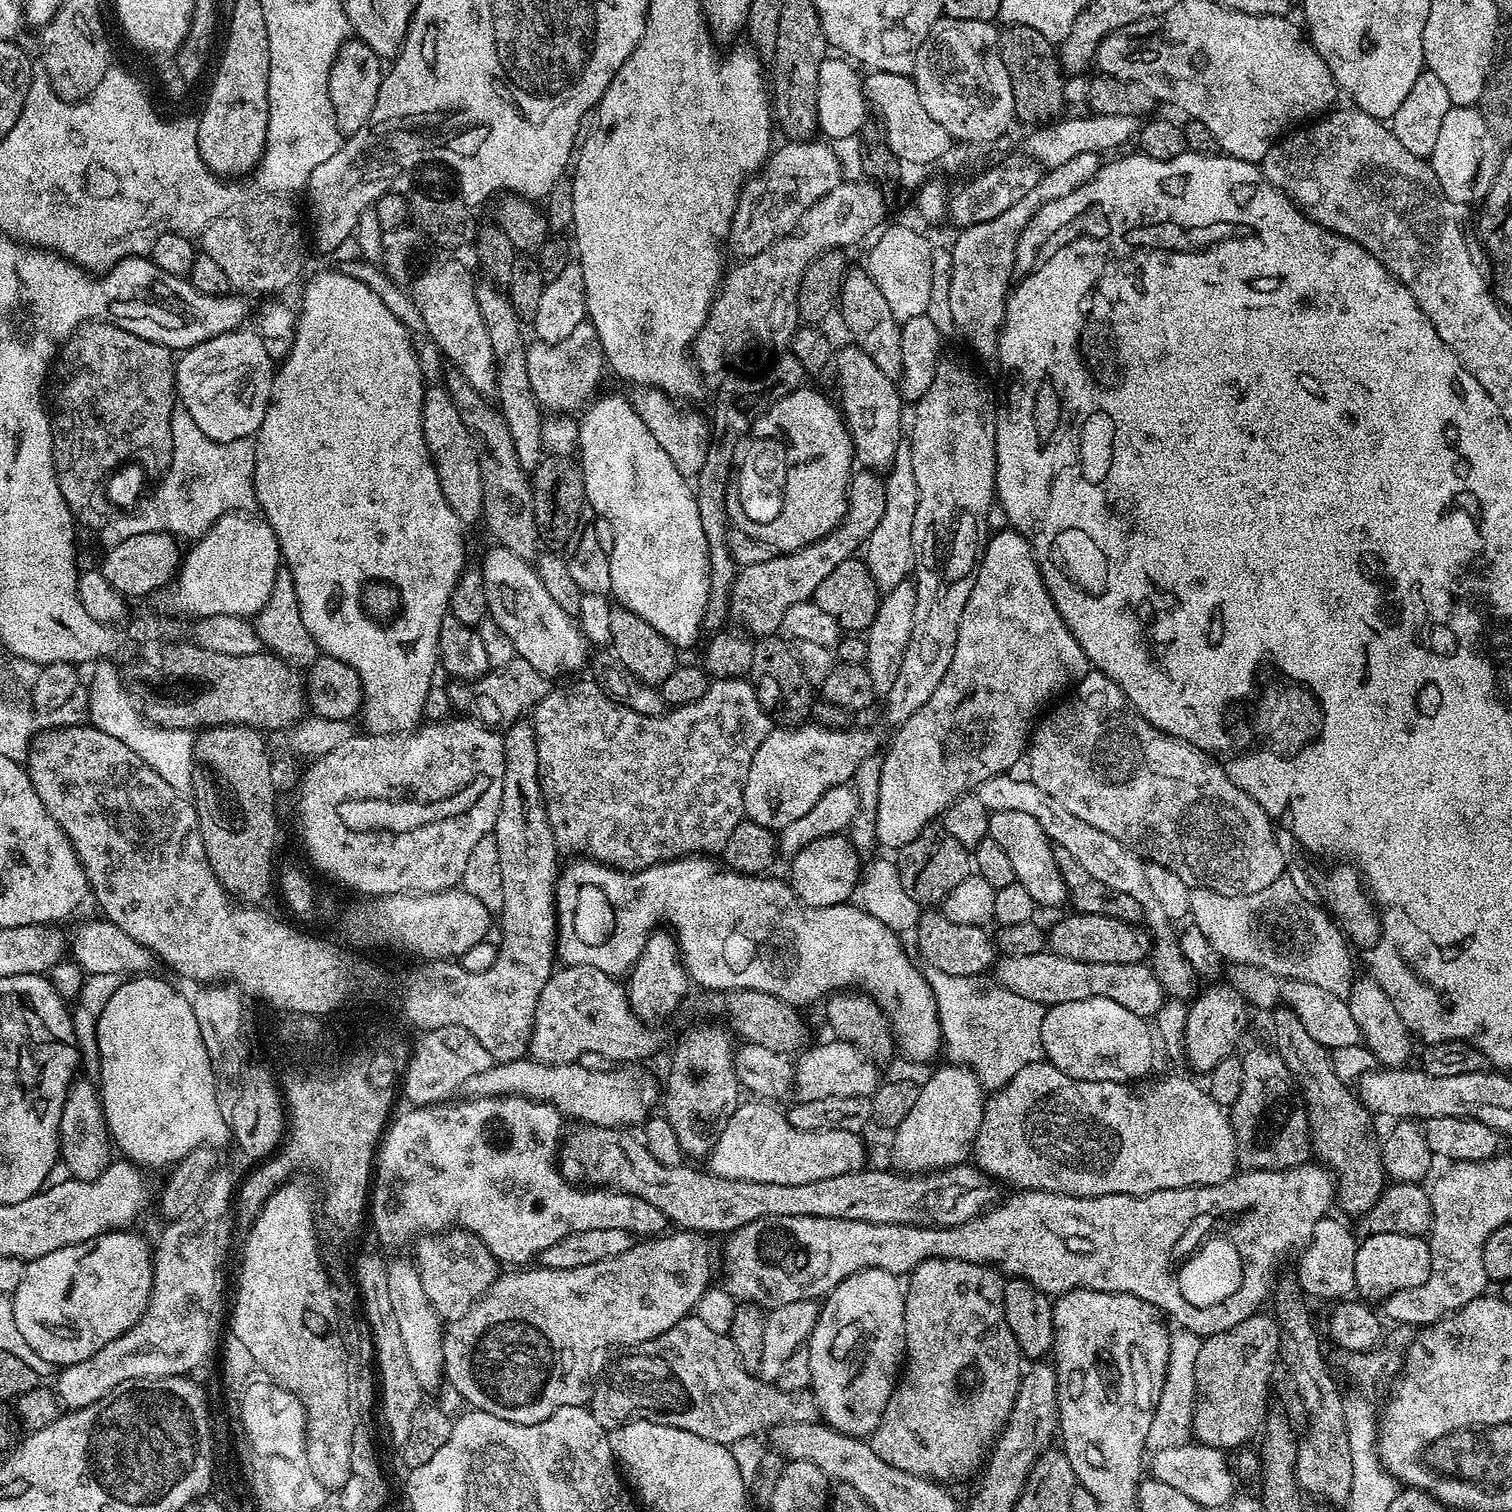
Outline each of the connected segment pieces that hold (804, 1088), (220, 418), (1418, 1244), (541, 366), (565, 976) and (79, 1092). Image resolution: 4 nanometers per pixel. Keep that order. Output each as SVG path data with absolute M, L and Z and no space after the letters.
M829 1039L829 1044L805 1047L794 1060L794 1094L796 1100L817 1100L827 1096L871 1097L881 1083L881 1069L875 1060L845 1040Z
M259 331L223 332L193 348L183 349L175 361L176 395L198 430L219 444L255 437L272 398L274 361L262 346Z
M1374 1234L1373 1236L1365 1235L1363 1239L1356 1245L1354 1282L1356 1292L1365 1301L1382 1302L1390 1294L1398 1290L1422 1286L1422 1282L1430 1278L1430 1250L1424 1236Z
M585 322L574 326L573 332L557 344L529 343L526 348L526 370L541 409L552 414L568 414L573 411L571 408L579 409L593 395L591 392L595 390L600 375L606 372L598 330Z
M560 966L542 986L538 1006L534 1014L532 1037L528 1040L531 1059L543 1064L570 1064L581 1059L583 1052L605 1056L608 1062L632 1062L652 1052L652 1036L644 1032L645 1021L632 1012L625 985L617 977L598 970L594 966Z
M77 1078L68 1088L62 1118L59 1119L59 1150L59 1159L65 1164L67 1173L78 1181L100 1178L114 1159L114 1145L105 1121L104 1105L100 1101L99 1089L91 1079Z

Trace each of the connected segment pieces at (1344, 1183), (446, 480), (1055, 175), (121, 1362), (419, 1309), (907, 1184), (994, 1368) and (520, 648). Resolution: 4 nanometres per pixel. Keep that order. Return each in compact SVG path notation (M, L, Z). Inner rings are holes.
M1280 1006L1271 1016L1271 1043L1274 1051L1282 1058L1282 1062L1286 1062L1286 1070L1290 1070L1304 1095L1304 1108L1308 1112L1308 1128L1312 1131L1315 1159L1335 1177L1335 1207L1340 1207L1345 1212L1345 1217L1359 1218L1370 1210L1370 1206L1384 1193L1386 1187L1386 1173L1380 1157L1380 1140L1372 1133L1373 1113L1365 1108L1359 1095L1338 1078L1331 1062L1331 1051L1306 1031L1306 1026L1302 1026L1302 1018L1298 1018L1294 1010Z
M427 385L424 389L424 405L422 406L422 430L426 438L428 453L436 467L436 473L442 486L444 501L458 514L461 522L481 519L484 503L482 502L482 474L476 457L477 447L472 443L472 435L462 422L462 414L458 414L458 406L454 406L451 394L443 385Z
M1099 152L1078 154L1062 166L1047 169L1041 175L1040 185L1026 198L1022 198L1010 210L990 218L988 222L978 222L963 229L960 237L952 244L952 273L948 276L948 312L952 315L952 324L964 335L964 340L980 356L992 356L996 350L996 340L1004 324L1004 315L1008 309L1008 293L1016 270L1016 247L1020 232L1026 230L1030 218L1046 202L1054 198L1064 198L1078 186L1084 186L1098 174L1102 166Z
M217 1170L209 1179L199 1207L171 1221L160 1241L154 1244L152 1297L140 1321L90 1358L59 1369L54 1391L65 1409L90 1406L110 1394L114 1386L134 1378L188 1376L207 1358L220 1324L220 1279L232 1248L232 1222L232 1176Z
M409 1259L390 1260L387 1265L390 1303L394 1305L394 1318L398 1318L398 1331L406 1342L406 1358L412 1360L414 1378L418 1378L421 1393L429 1394L428 1392L434 1391L437 1387L436 1392L442 1384L445 1325L435 1306L431 1304L430 1298L426 1296L426 1291L422 1290L415 1263Z
M649 1149L642 1152L642 1164L650 1164L654 1172L648 1172L648 1170L644 1172L640 1162L634 1160L636 1170L632 1178L638 1182L636 1196L646 1190L645 1201L650 1202L650 1206L658 1206L658 1210L662 1210L665 1218L677 1229L705 1234L713 1234L712 1232L727 1234L763 1216L822 1216L875 1224L927 1224L938 1228L952 1228L954 1225L988 1211L1002 1196L1002 1192L996 1189L999 1188L997 1181L968 1162L955 1164L953 1168L942 1168L923 1174L901 1174L896 1170L887 1170L888 1172L857 1170L834 1178L822 1178L818 1182L806 1182L802 1186L727 1180L721 1176L712 1175L708 1170L699 1172L696 1168L684 1168L685 1166L680 1164L663 1164L661 1168L658 1168L658 1190L656 1190L656 1166L652 1166L653 1162L655 1158L652 1157Z
M938 1256L923 1260L917 1268L907 1273L906 1287L904 1288L904 1359L902 1371L899 1373L896 1385L893 1386L890 1398L886 1402L886 1410L882 1410L882 1418L870 1437L874 1454L878 1454L878 1458L882 1458L882 1462L886 1462L898 1470L906 1470L906 1474L924 1476L927 1480L937 1482L958 1480L962 1476L968 1475L978 1464L983 1465L985 1463L990 1449L995 1445L1000 1433L1003 1432L1005 1424L1008 1423L1008 1415L1012 1412L1014 1398L1018 1394L1022 1375L1020 1347L1014 1338L1014 1334L1010 1331L1010 1325L1006 1322L1004 1282L1005 1277L1000 1269L994 1268L990 1264L975 1264L965 1260L947 1260ZM971 1368L976 1371L976 1385L973 1388L964 1389L960 1385L960 1375L963 1372L970 1371Z
M496 546L493 549L493 552L485 554L484 564L482 563L484 588L488 592L491 619L496 621L502 634L506 634L506 638L510 638L510 642L514 642L517 657L530 662L530 666L534 666L534 670L538 670L549 678L555 678L555 676L568 678L576 674L571 674L571 672L578 671L583 664L587 665L590 660L590 651L588 652L590 643L581 632L579 623L573 617L568 616L566 610L562 610L562 606L558 606L558 602L554 602L554 598L550 598L550 590L546 590L546 586L542 586L535 567L529 561L518 558L518 554L510 554L510 550L505 548Z

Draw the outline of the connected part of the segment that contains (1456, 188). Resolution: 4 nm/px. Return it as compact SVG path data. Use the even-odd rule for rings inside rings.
M1454 106L1448 111L1446 118L1442 118L1442 126L1438 129L1438 143L1434 145L1430 163L1438 178L1438 186L1442 186L1446 198L1469 206L1484 199L1498 177L1499 146L1492 126L1481 121L1476 106Z

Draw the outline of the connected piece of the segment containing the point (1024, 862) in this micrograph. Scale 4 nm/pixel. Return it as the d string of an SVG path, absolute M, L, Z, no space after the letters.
M998 810L988 817L988 836L1006 850L1010 863L1014 865L1016 883L1021 884L1030 898L1041 909L1052 908L1069 899L1066 882L1059 873L1058 863L1054 860L1052 839L1038 826L1031 814L1021 814L1019 810Z

